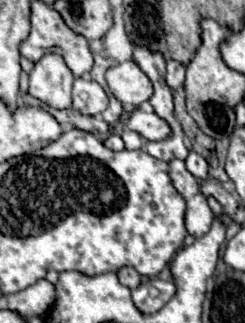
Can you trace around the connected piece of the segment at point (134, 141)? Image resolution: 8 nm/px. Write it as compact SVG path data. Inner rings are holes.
M124 130L120 136L122 136L124 144L126 144L126 150L136 150L136 148L140 148L142 142L144 142L144 138L142 138L138 132L132 132L132 130Z

